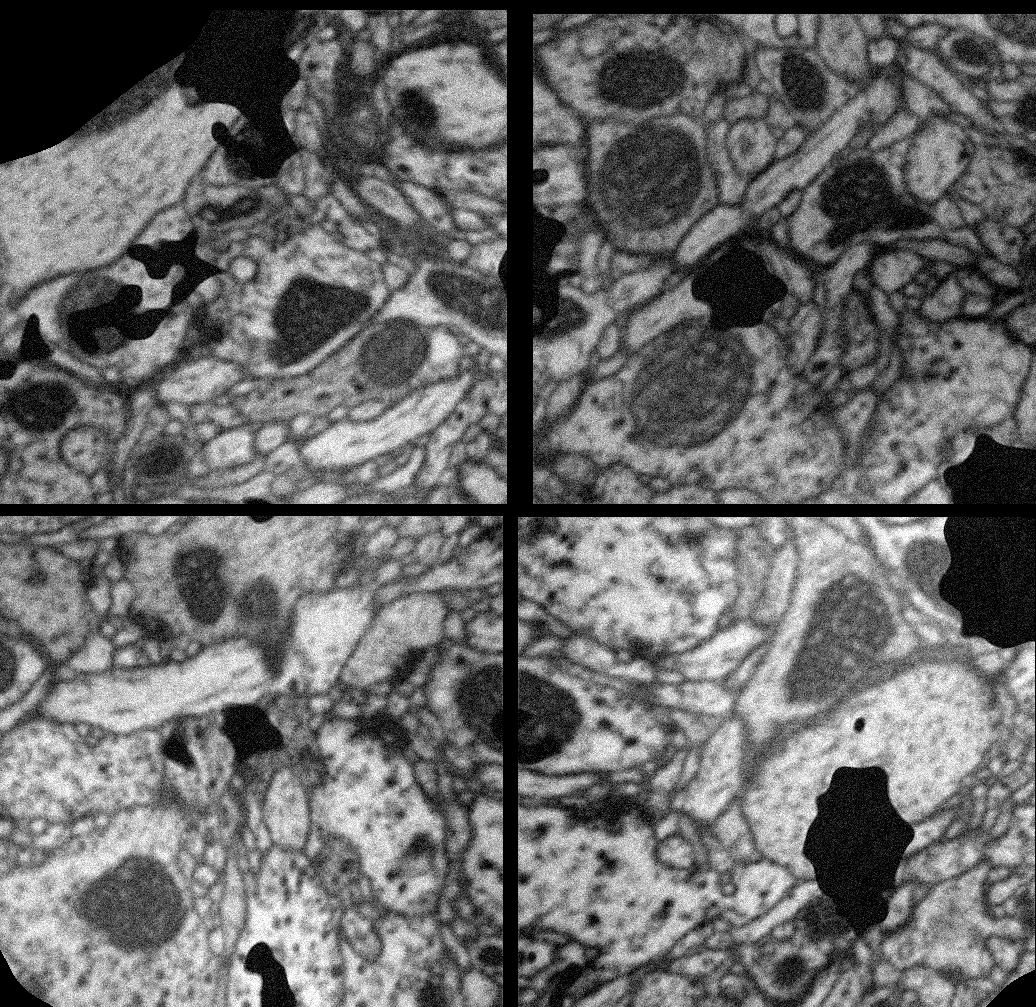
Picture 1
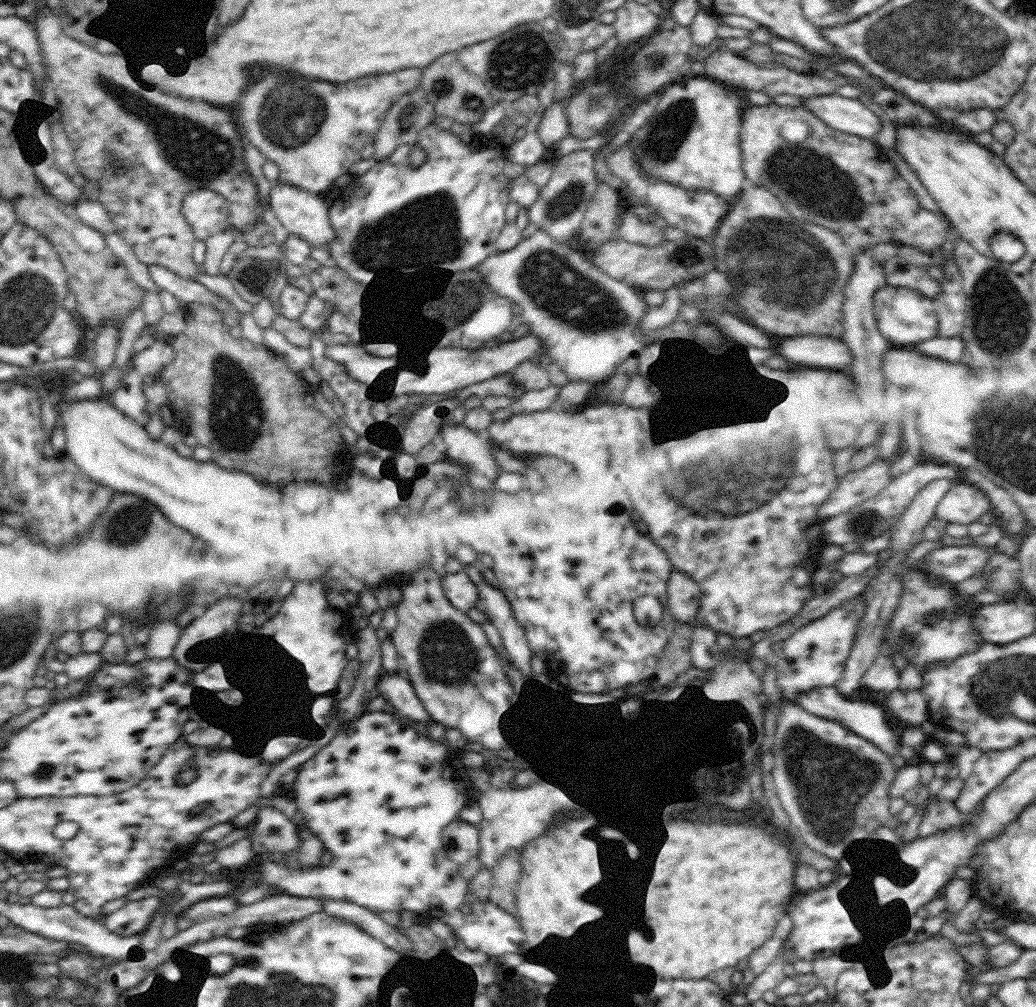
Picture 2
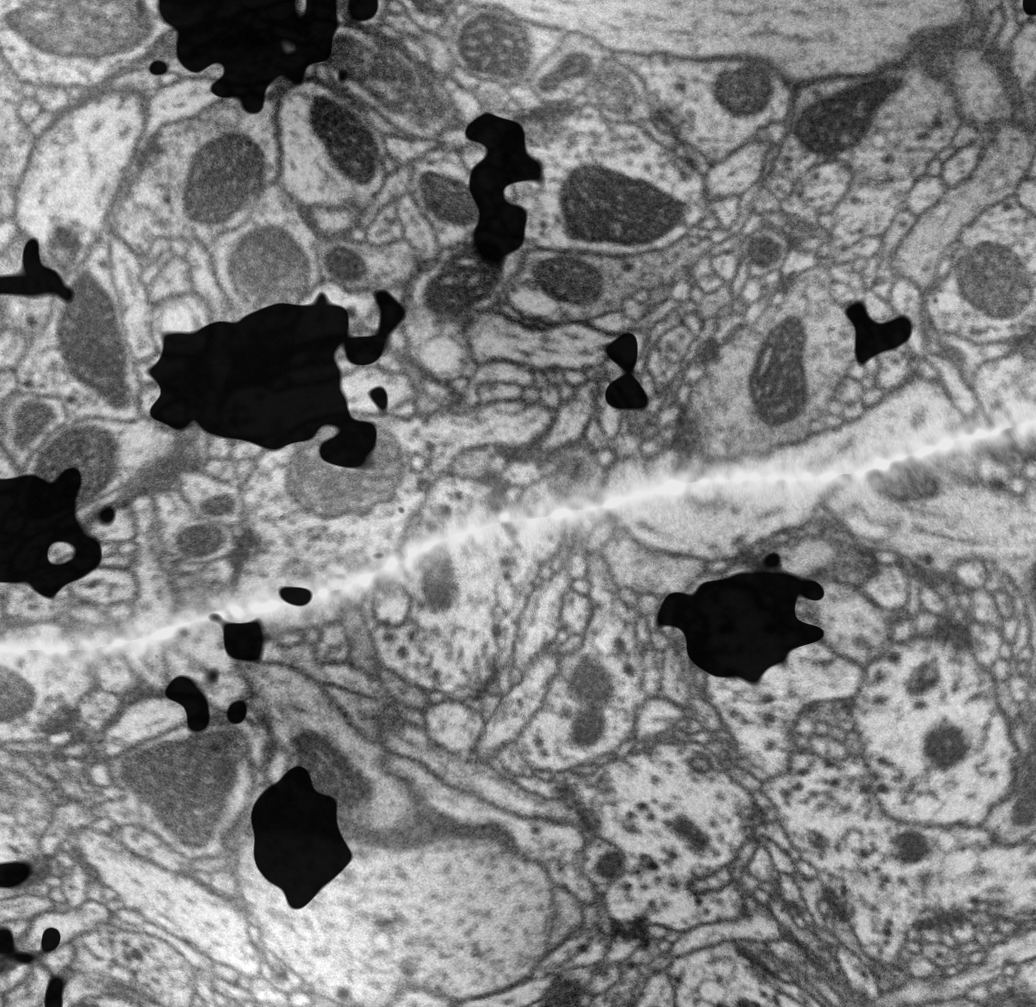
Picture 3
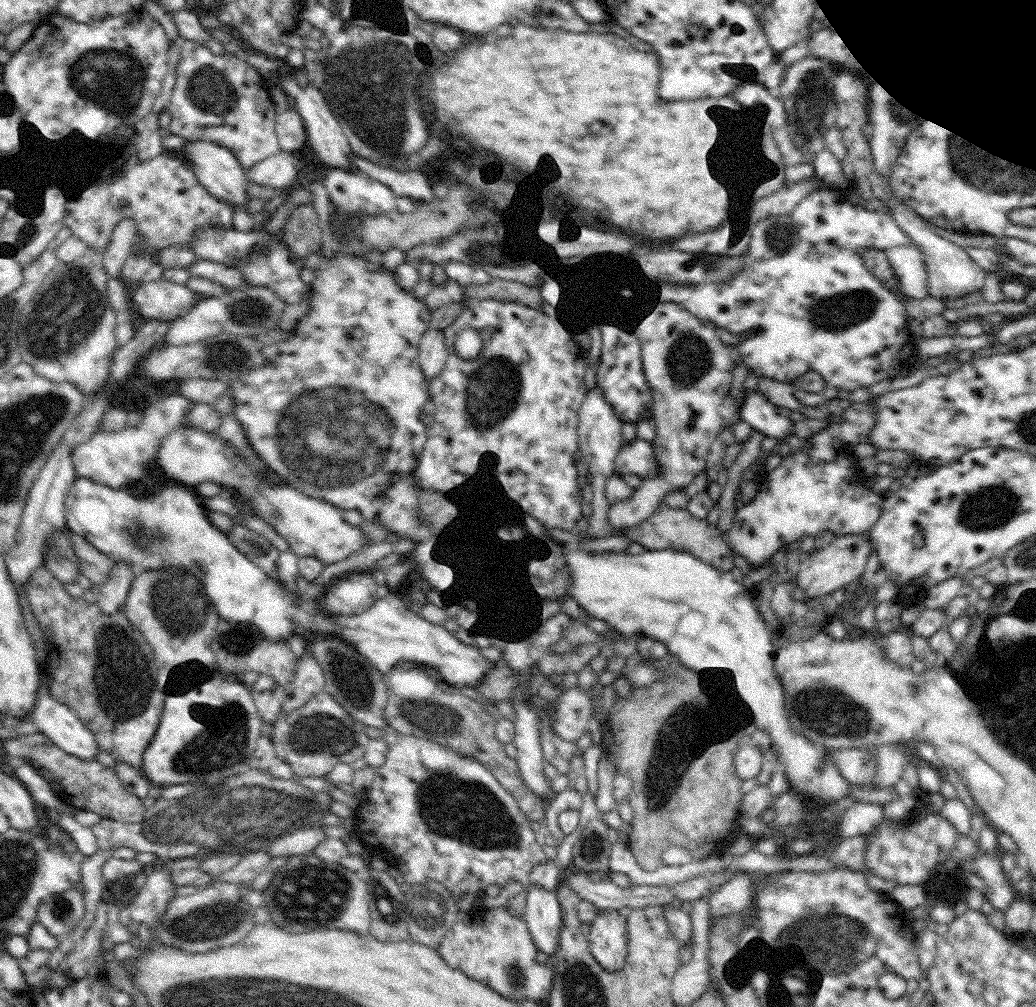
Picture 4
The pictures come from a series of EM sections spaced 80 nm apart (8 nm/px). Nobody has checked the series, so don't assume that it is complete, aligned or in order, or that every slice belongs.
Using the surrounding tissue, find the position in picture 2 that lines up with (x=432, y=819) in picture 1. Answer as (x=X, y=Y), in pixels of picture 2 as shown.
(x=334, y=708)

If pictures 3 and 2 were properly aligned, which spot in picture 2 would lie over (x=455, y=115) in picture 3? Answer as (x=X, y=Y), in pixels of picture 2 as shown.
(x=554, y=120)

